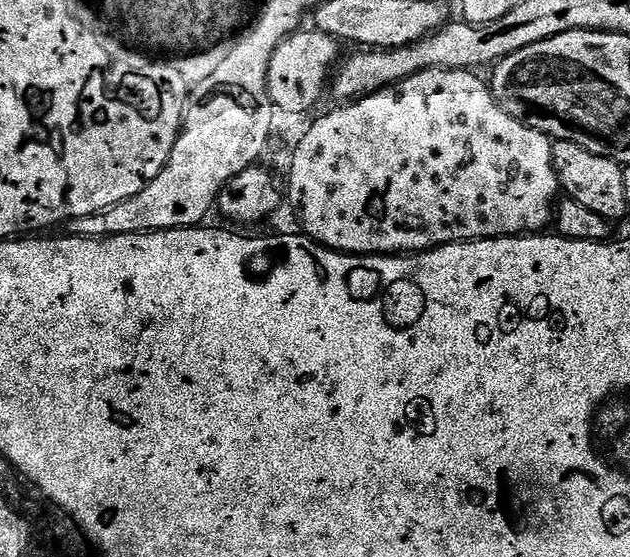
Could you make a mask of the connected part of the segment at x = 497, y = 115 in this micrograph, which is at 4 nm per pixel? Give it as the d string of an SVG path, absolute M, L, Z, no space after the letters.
M440 67L440 68L439 68L439 69L431 69L431 70L430 70L430 71L420 71L420 72L419 72L419 73L415 73L415 74L414 74L414 75L412 75L412 76L411 76L411 77L407 77L407 78L406 78L406 79L404 79L404 80L403 80L403 81L402 81L402 82L401 82L401 83L394 83L394 84L393 84L393 86L391 86L391 87L386 87L386 88L385 88L385 90L384 90L384 92L383 92L383 93L378 93L378 94L376 94L376 95L369 95L369 96L367 96L367 98L366 98L366 99L363 99L363 100L360 100L360 101L354 101L354 102L352 102L352 103L350 103L350 104L348 104L348 106L346 106L346 107L345 107L345 108L344 108L344 109L337 109L337 110L341 110L341 111L333 111L333 112L331 112L331 113L330 113L330 115L325 115L325 116L323 116L323 117L322 117L322 119L317 119L317 120L315 120L315 121L314 121L314 123L313 123L313 124L311 124L311 125L310 125L310 127L309 127L309 128L307 128L307 129L306 129L306 131L305 131L305 136L303 136L303 137L302 137L302 139L301 139L301 140L299 140L299 141L298 141L298 143L297 143L297 148L295 148L295 149L294 149L294 151L293 151L293 164L291 164L291 165L290 165L290 167L289 167L289 187L288 187L288 183L287 183L287 203L288 203L288 206L289 206L289 203L290 203L290 205L291 205L291 206L293 206L293 207L294 207L294 209L295 209L295 210L297 210L297 219L298 219L298 221L299 221L299 222L301 222L301 227L300 227L300 230L301 230L301 231L302 231L302 232L304 232L304 234L306 234L306 235L308 235L308 236L309 236L309 238L310 238L310 239L313 239L313 240L314 240L314 241L315 241L315 242L316 242L316 243L317 243L317 244L319 244L319 245L320 245L320 246L322 246L322 247L329 247L329 248L330 248L330 249L332 249L332 251L343 251L343 252L345 252L345 254L347 254L347 255L391 255L391 256L394 256L394 257L397 257L397 256L400 256L400 255L401 255L401 254L402 254L402 253L420 253L420 252L422 252L422 251L432 251L432 250L433 250L433 248L434 248L434 247L442 247L442 246L443 246L443 245L447 245L447 244L448 244L448 243L463 243L463 242L466 242L466 241L472 241L472 240L475 240L475 239L499 239L499 238L502 238L502 237L508 237L508 236L511 236L511 235L532 235L532 234L534 234L534 233L541 233L541 232L544 232L544 231L545 231L545 230L546 230L546 228L548 228L548 227L545 227L545 226L547 226L547 225L548 225L548 223L549 223L549 226L550 226L550 224L552 224L552 223L553 223L553 222L554 222L554 219L555 219L555 204L556 204L556 203L557 203L557 202L558 202L558 199L559 199L559 192L560 192L560 191L561 191L561 182L560 182L560 181L558 181L558 180L557 180L557 174L556 174L556 173L555 173L555 165L554 165L554 164L553 164L553 144L554 144L554 140L552 140L552 139L550 139L550 138L549 138L549 136L547 136L547 135L544 135L544 134L543 134L543 133L539 133L539 132L538 132L538 131L536 131L536 130L535 130L535 129L531 129L531 128L530 128L530 127L529 127L529 126L527 126L527 125L526 125L526 124L525 124L525 123L521 123L521 122L520 122L520 121L519 121L519 120L517 120L517 119L516 119L516 118L515 118L515 117L511 117L511 116L510 116L510 115L509 115L509 114L508 114L508 113L507 113L507 112L506 112L506 111L505 111L505 110L504 110L504 109L503 109L503 108L501 108L501 106L500 106L500 105L498 105L498 104L497 104L497 102L496 102L496 101L495 101L495 97L494 97L494 96L493 96L493 92L492 92L492 90L491 90L491 87L490 87L490 84L489 84L489 83L488 83L488 82L486 82L486 80L485 80L485 83L484 83L484 81L483 81L483 80L481 80L481 79L480 79L480 77L479 77L479 76L477 76L477 75L480 75L480 74L477 74L477 73L474 73L474 72L473 72L473 71L472 71L472 70L469 70L469 69L466 69L466 70L463 70L463 71L445 71L445 70L443 70L443 68L441 68L441 67Z

